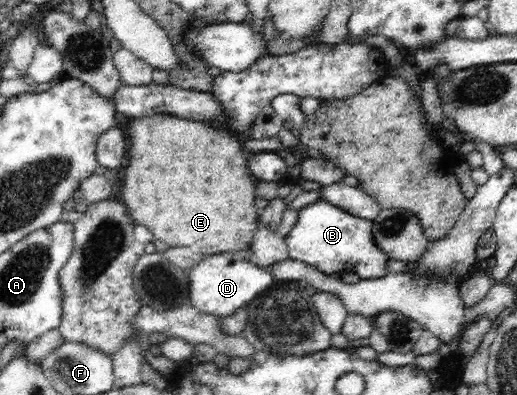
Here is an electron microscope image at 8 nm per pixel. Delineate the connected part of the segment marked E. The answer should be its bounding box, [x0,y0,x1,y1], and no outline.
[120,114,259,256]

